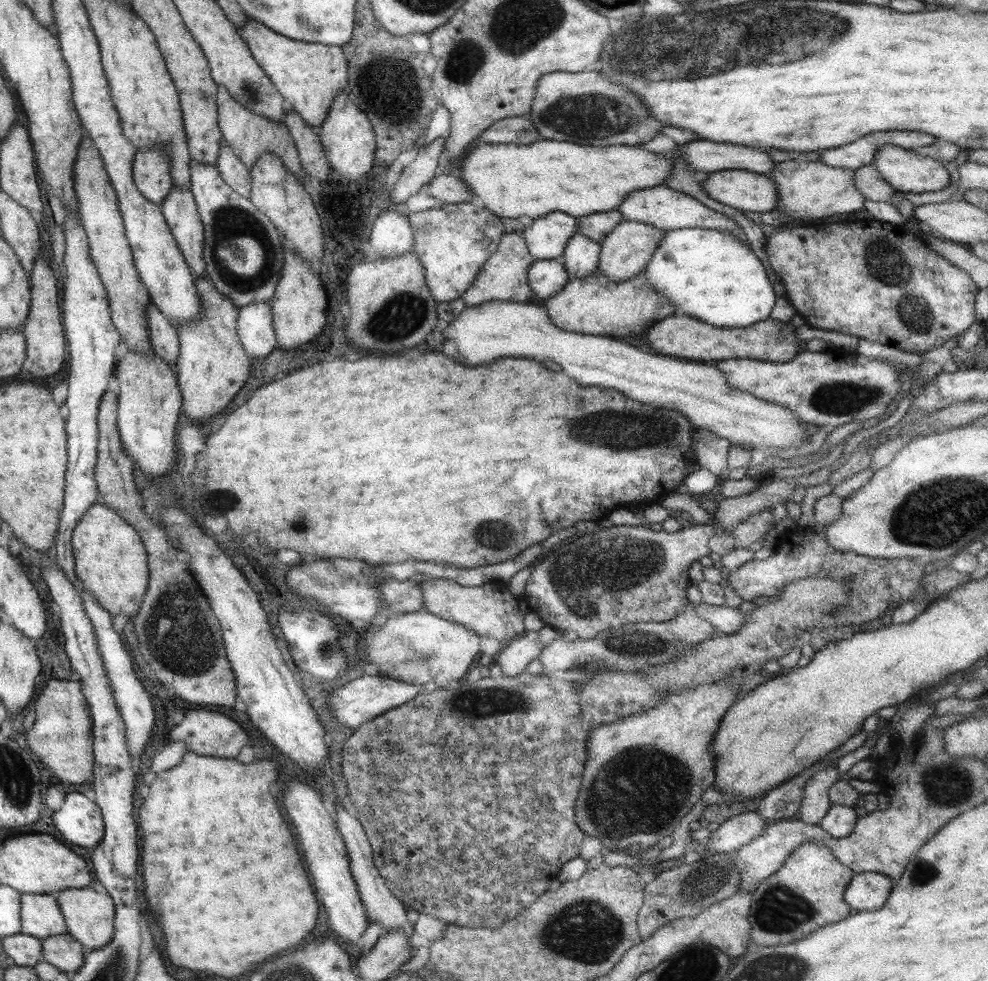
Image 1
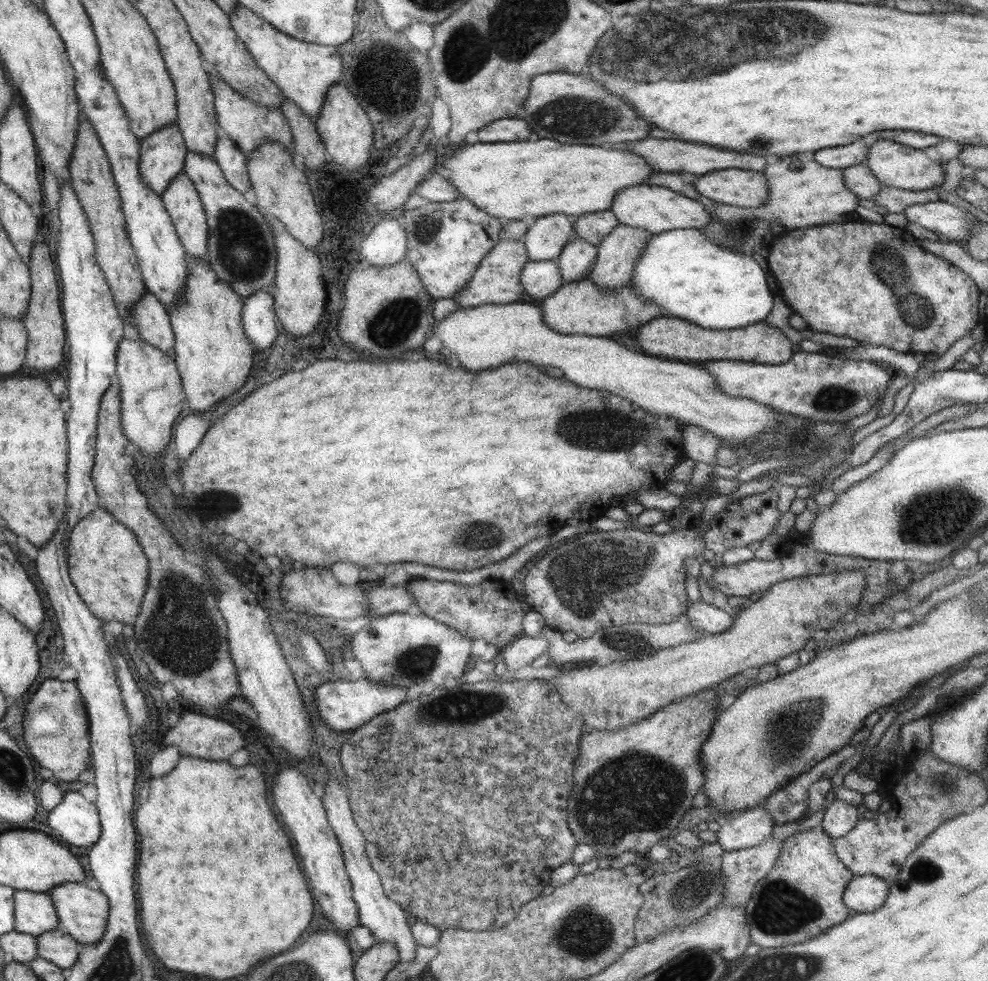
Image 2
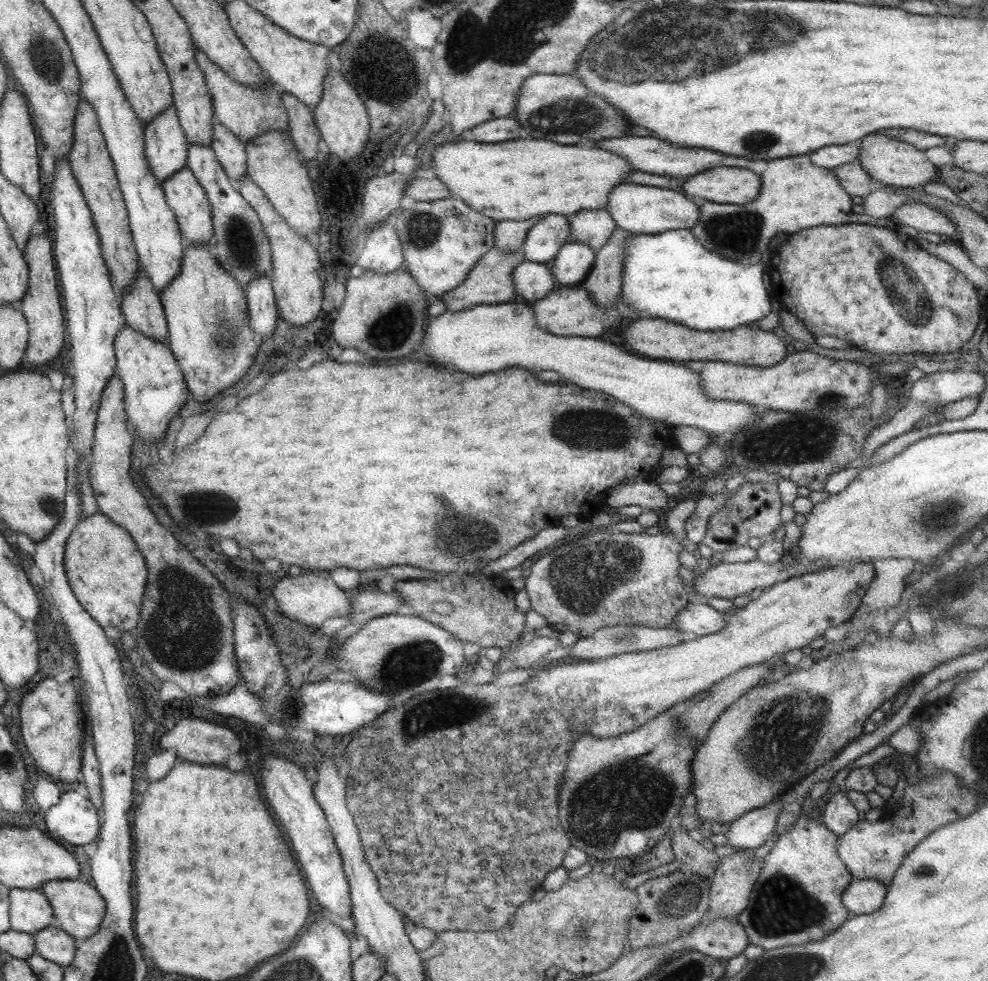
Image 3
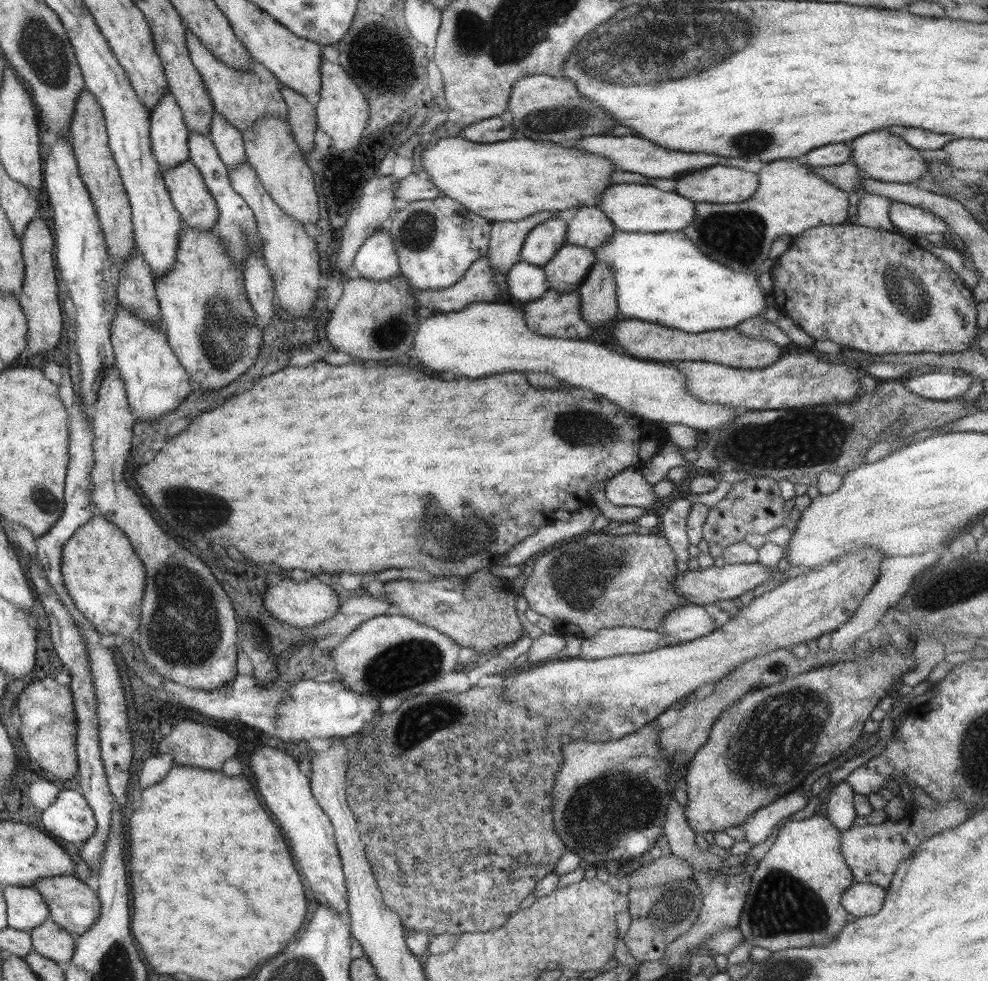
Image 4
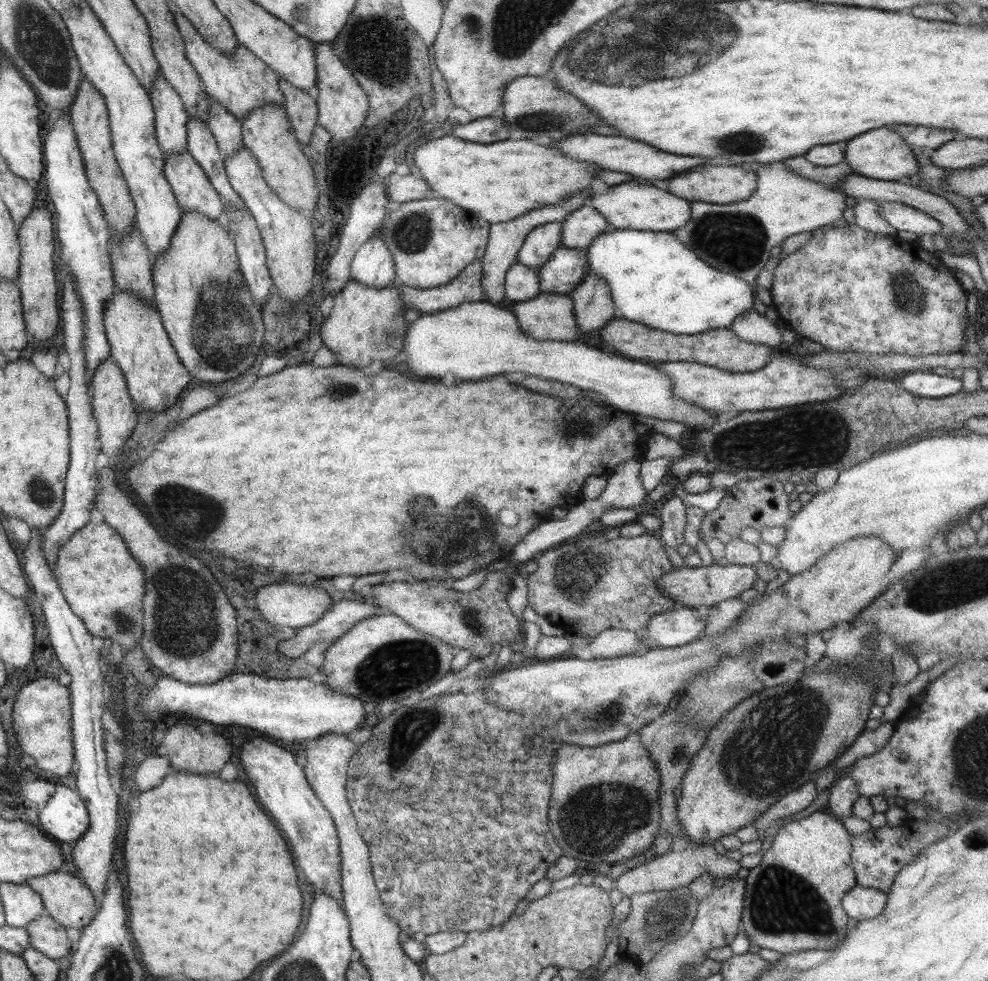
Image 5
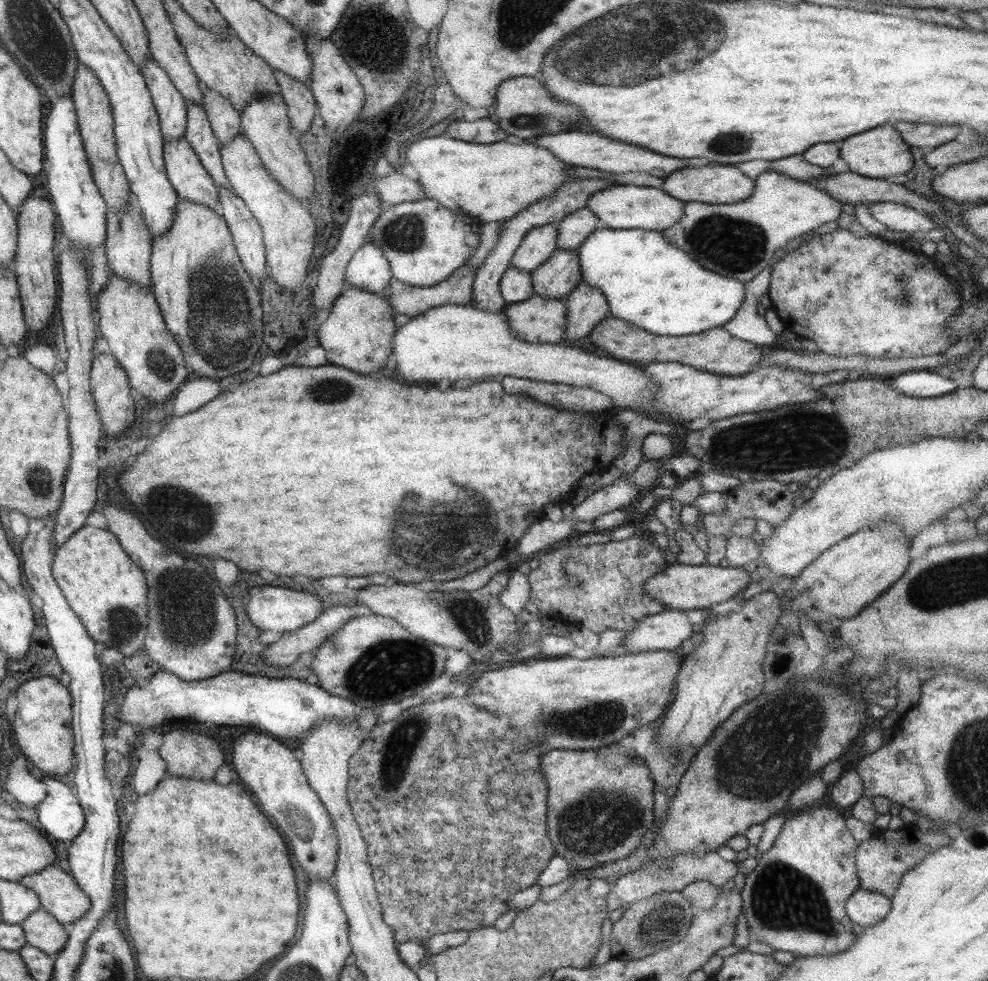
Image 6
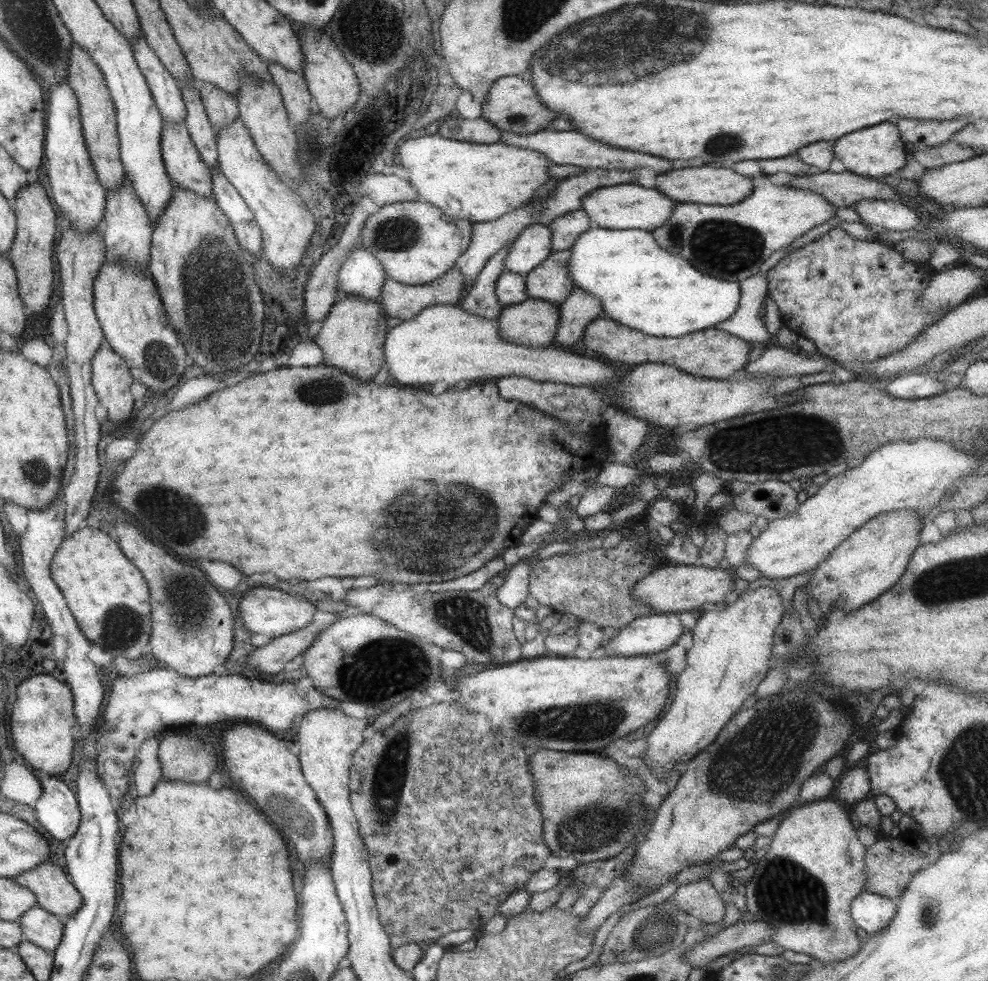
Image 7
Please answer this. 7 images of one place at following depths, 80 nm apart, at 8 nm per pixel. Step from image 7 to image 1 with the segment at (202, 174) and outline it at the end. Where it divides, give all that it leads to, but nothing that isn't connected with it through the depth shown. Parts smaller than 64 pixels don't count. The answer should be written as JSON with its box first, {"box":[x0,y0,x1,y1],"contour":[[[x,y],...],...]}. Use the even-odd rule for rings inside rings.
{"box":[160,187,204,276],"contour":[[[173,187],[160,202],[161,214],[183,255],[184,261],[195,276],[203,276],[204,230],[190,189]]]}

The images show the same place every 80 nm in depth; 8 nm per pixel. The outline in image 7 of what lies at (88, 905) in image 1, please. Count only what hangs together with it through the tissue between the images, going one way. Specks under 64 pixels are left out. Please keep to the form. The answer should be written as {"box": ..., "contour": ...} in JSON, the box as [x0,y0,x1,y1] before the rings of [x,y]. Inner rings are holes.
{"box":[13,860,82,918],"contour":[[[49,860],[17,874],[13,879],[35,895],[37,906],[58,918],[69,918],[82,905],[81,895],[68,874]]]}

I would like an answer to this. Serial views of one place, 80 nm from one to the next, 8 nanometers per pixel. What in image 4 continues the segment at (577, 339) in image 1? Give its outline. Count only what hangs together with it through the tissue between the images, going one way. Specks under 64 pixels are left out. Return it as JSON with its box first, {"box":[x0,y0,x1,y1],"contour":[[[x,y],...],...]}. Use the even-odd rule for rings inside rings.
{"box":[413,302,739,432],"contour":[[[472,302],[466,304],[461,310],[446,313],[433,312],[431,316],[421,318],[418,322],[413,346],[415,346],[413,350],[421,368],[431,372],[449,370],[465,378],[481,378],[481,376],[501,374],[501,372],[545,372],[545,374],[553,374],[566,385],[590,390],[593,394],[603,396],[613,404],[636,414],[637,417],[659,424],[670,422],[710,432],[725,426],[739,415],[737,408],[701,402],[691,396],[686,391],[684,376],[676,368],[661,365],[659,362],[635,360],[635,357],[615,353],[606,346],[584,341],[584,339],[569,340],[535,334],[527,328],[522,309],[507,304]]]}

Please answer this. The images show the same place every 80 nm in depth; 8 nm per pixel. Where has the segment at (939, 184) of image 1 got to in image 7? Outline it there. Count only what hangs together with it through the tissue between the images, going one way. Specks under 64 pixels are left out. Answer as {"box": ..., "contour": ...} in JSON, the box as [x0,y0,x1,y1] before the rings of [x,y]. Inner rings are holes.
{"box":[832,122,907,179],"contour":[[[879,122],[879,124],[845,134],[833,144],[832,152],[833,157],[842,162],[845,170],[873,179],[895,175],[907,164],[904,142],[901,140],[898,128],[890,122]]]}

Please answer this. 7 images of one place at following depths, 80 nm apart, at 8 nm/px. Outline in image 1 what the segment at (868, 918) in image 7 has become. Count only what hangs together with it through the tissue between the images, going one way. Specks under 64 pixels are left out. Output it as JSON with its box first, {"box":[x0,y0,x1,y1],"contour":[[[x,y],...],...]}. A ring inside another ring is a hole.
{"box":[843,872,895,911],"contour":[[[875,872],[853,873],[843,893],[845,904],[853,911],[879,910],[895,882],[895,879]]]}

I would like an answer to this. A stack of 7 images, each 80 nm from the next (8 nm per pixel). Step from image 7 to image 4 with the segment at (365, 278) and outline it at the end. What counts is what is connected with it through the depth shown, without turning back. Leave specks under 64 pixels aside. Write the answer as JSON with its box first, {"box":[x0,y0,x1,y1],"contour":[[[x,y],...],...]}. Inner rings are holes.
{"box":[352,229,400,282],"contour":[[[380,229],[366,238],[356,252],[352,265],[359,277],[377,282],[400,274],[389,233]]]}

